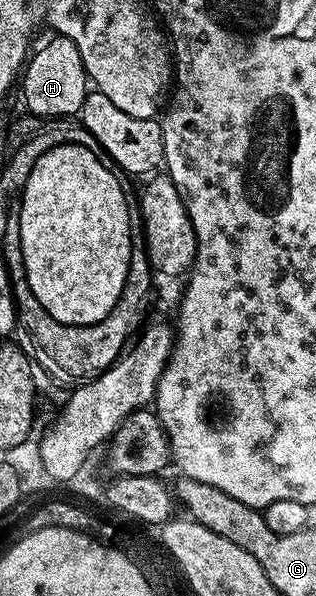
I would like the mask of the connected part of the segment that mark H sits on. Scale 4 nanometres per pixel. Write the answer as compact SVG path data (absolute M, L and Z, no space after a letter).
M55 36L51 42L36 50L29 55L20 74L20 91L27 100L27 111L38 118L58 118L54 120L69 119L66 118L69 114L77 115L88 93L88 79L80 48L76 48L70 38Z

